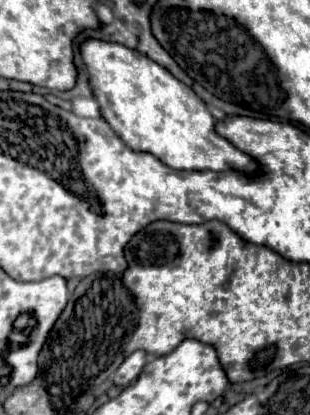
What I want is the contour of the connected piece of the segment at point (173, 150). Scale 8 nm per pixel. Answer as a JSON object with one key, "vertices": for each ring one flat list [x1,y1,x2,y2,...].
{"vertices":[[87,38,81,44,81,58,85,62,91,90,95,100,101,106,101,116,113,128,113,132,135,152,149,152,159,158,163,164,175,170,241,170,247,174,255,174,257,164,247,154,239,152,233,144,223,140,215,130,215,118,205,108,205,102,183,82,179,82,169,70,149,60,145,54,131,50,117,42,103,42,95,38]]}

